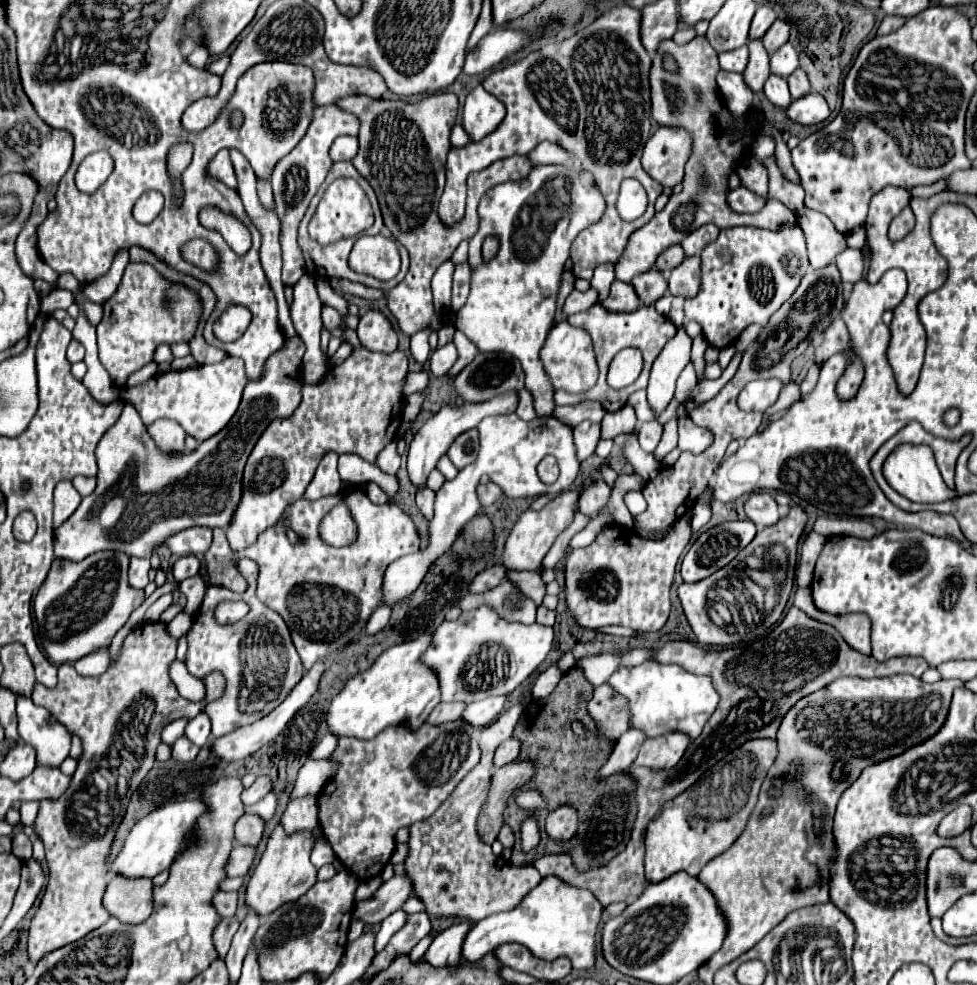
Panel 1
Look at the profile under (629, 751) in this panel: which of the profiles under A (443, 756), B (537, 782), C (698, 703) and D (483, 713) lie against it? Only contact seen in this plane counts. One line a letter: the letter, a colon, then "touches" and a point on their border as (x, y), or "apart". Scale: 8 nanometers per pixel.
A: apart
B: touches (606, 762)
C: touches (639, 730)
D: apart

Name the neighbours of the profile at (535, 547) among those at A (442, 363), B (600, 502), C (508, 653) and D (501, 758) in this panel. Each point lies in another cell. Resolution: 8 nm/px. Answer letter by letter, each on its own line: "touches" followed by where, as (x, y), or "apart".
A: apart
B: touches (582, 490)
C: apart
D: apart

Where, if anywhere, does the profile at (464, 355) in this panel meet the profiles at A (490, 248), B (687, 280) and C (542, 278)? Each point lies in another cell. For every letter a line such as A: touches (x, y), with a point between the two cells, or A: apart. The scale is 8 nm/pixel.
A: apart
B: apart
C: touches (468, 338)

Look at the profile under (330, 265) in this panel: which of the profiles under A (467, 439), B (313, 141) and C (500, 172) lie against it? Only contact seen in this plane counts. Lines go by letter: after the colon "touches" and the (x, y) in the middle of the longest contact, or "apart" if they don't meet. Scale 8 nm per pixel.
A: apart
B: touches (299, 224)
C: touches (408, 267)

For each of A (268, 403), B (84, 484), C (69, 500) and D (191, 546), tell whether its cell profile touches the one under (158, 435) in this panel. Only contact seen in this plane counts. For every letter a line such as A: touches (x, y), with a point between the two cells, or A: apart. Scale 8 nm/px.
A: touches (157, 445)
B: apart
C: apart
D: apart

